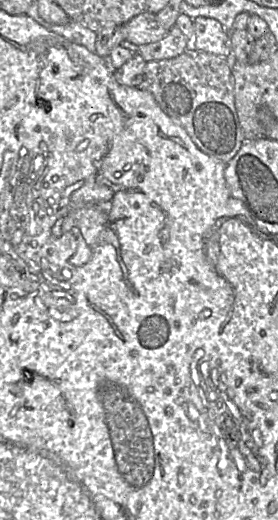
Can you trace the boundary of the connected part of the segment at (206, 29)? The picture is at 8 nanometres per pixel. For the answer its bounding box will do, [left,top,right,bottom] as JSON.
[190,17,231,59]

